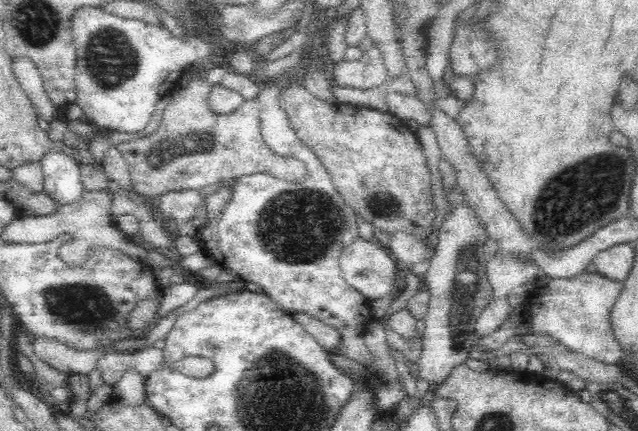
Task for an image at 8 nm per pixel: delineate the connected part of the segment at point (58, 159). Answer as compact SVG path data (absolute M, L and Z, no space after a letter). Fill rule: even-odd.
M47 153L41 159L43 191L57 205L69 205L87 193L81 181L81 165L65 153Z

